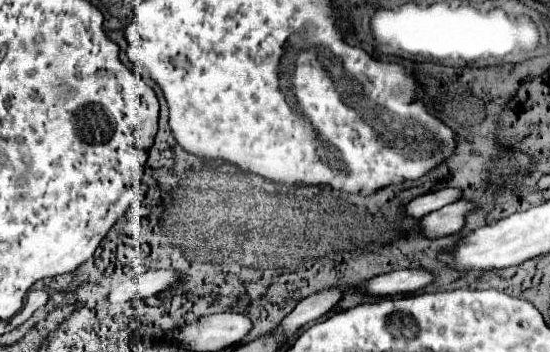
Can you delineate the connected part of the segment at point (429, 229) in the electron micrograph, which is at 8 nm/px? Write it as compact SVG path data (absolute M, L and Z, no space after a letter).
M459 200L451 206L443 206L443 210L435 210L423 218L423 236L439 238L447 234L455 234L465 226L465 218L473 212L477 204L469 200Z

